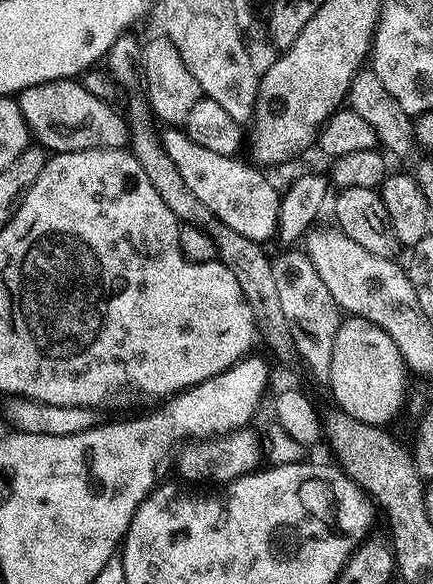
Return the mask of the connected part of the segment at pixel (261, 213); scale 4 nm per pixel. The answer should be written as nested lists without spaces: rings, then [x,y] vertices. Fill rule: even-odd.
[[[181,129],[167,130],[170,131],[165,131],[162,143],[168,156],[172,156],[172,164],[176,164],[180,176],[184,176],[184,184],[188,184],[192,194],[224,224],[236,228],[236,232],[240,232],[242,236],[248,236],[248,240],[269,243],[269,238],[273,234],[275,237],[280,230],[280,190],[262,175],[265,173],[249,161],[241,162],[241,157],[211,152],[209,148],[203,148],[186,137]]]

